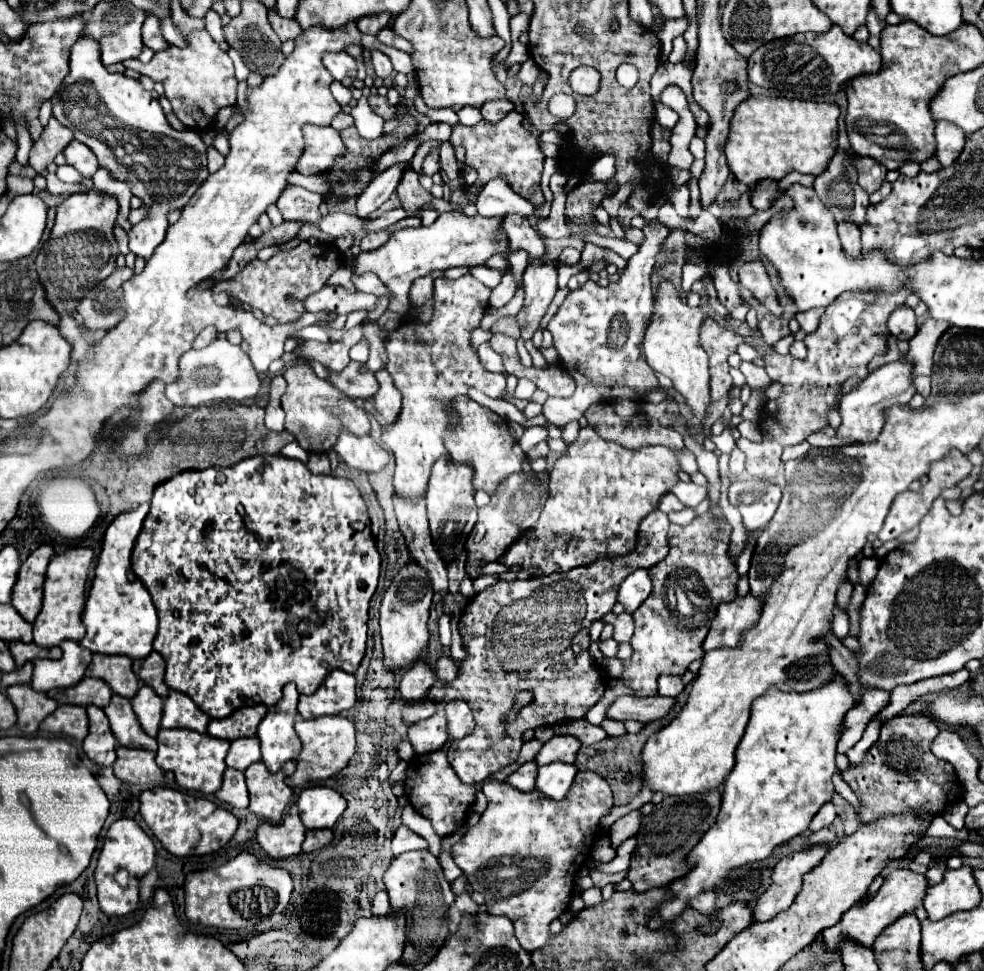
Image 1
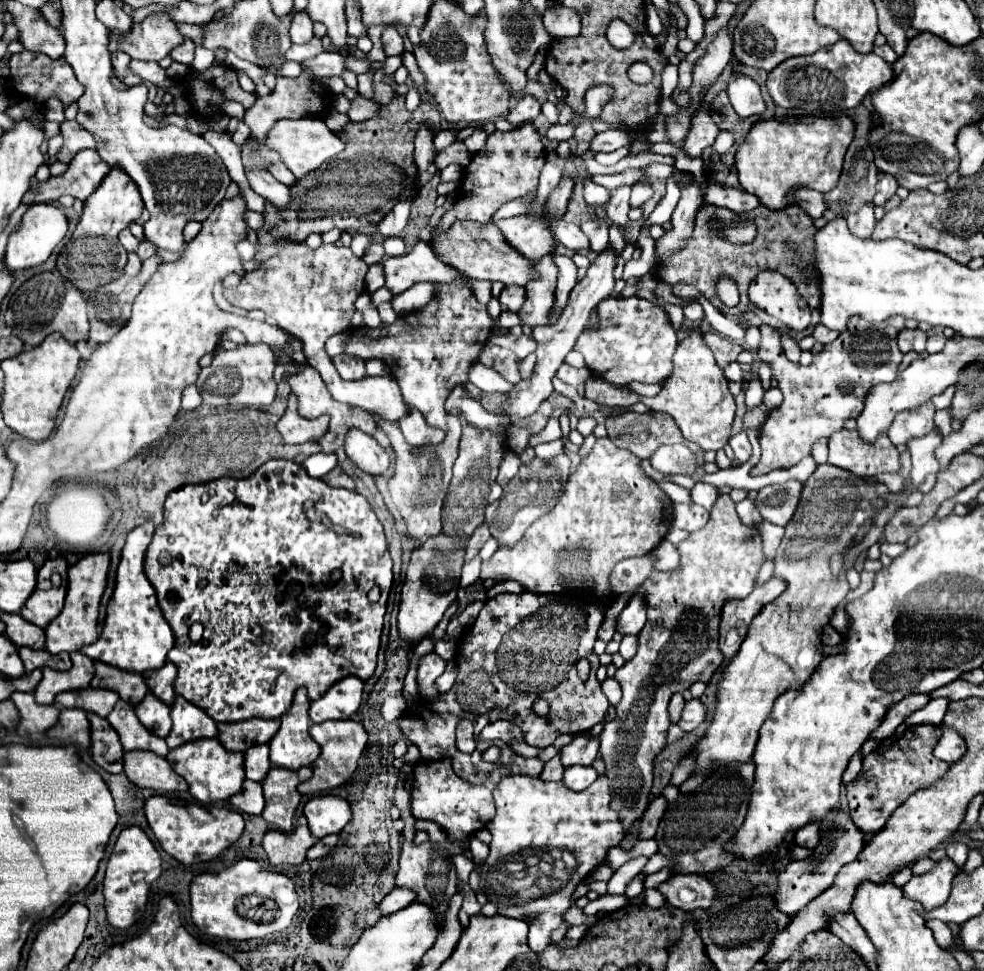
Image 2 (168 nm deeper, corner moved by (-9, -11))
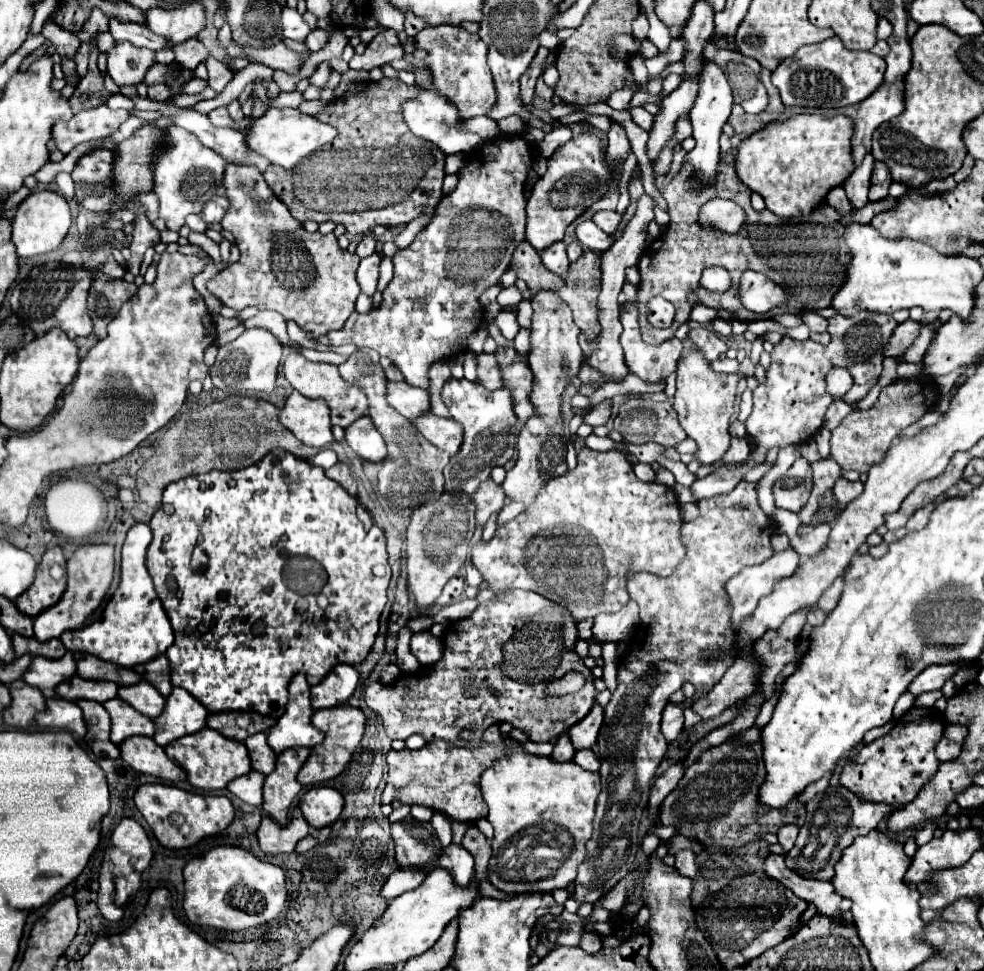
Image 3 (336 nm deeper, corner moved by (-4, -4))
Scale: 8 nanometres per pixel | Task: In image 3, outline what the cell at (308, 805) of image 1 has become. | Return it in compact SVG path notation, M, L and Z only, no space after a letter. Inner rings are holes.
M328 786L310 788L300 798L300 810L312 828L324 828L336 822L344 808L344 798L338 790Z

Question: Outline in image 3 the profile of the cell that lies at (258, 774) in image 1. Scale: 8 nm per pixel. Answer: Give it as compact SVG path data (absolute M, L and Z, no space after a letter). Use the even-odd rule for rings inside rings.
M290 748L278 754L276 768L272 774L266 776L266 782L264 782L262 810L282 826L288 822L288 808L292 800L302 790L302 784L296 780L296 774L300 768L302 768L302 760L298 750Z

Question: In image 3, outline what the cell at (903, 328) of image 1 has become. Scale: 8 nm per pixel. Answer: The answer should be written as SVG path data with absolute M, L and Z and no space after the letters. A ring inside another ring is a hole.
M906 320L904 324L898 324L892 338L890 338L890 342L882 350L882 354L884 356L900 356L914 342L920 328L922 328L922 324L918 324L914 320Z

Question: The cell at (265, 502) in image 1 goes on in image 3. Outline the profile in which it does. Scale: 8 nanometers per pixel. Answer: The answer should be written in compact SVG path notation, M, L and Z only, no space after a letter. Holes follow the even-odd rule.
M274 450L268 456L264 456L258 464L248 466L244 470L234 472L206 472L200 476L190 476L186 480L178 480L174 484L166 486L162 506L150 520L152 530L152 542L148 546L148 572L156 582L158 596L166 608L166 614L170 618L172 630L174 630L174 644L166 650L166 658L170 660L170 674L172 674L172 686L186 688L196 700L200 700L208 712L224 712L224 710L254 710L264 716L280 718L286 712L286 696L288 696L288 682L294 674L304 672L310 684L318 684L330 668L338 664L360 664L378 634L378 622L380 614L387 602L387 589L390 583L390 566L388 565L388 552L386 552L386 538L384 532L374 524L370 530L364 530L362 522L356 516L356 508L360 506L358 498L350 496L342 486L338 486L334 480L326 478L324 470L310 464L308 460L302 460L290 452ZM290 560L290 580L284 580L284 568ZM374 566L386 566L386 574L376 578Z

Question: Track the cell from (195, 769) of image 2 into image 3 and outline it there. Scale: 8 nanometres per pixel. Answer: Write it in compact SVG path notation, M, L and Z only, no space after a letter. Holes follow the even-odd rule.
M204 728L194 736L174 740L166 746L166 754L170 756L170 760L176 760L186 770L188 782L200 790L222 790L230 780L252 770L248 748L244 746L244 742L224 738L220 732L214 732L212 728Z

